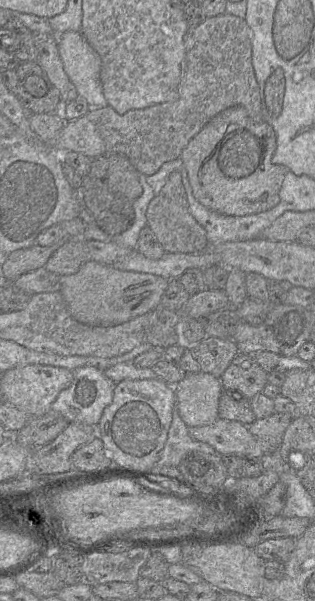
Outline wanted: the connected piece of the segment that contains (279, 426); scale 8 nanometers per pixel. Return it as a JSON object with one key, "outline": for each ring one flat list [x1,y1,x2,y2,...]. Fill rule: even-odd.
{"outline":[[275,412,265,418,257,418,248,428,262,447,262,457,270,455,280,448,283,436,292,418]]}

